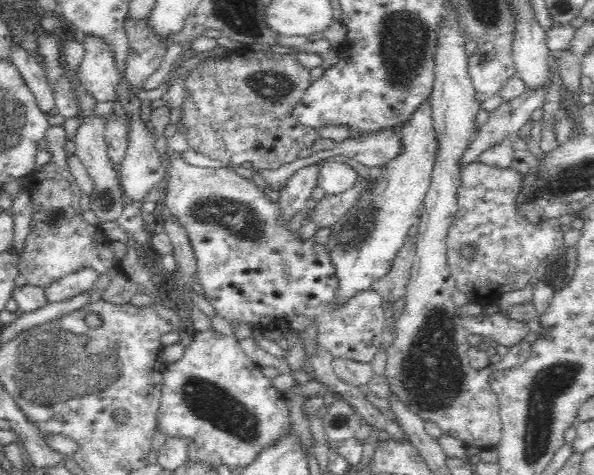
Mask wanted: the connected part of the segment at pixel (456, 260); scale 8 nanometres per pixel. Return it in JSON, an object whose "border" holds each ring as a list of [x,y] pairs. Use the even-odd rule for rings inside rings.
{"border":[[[478,159],[462,167],[459,209],[446,237],[447,263],[459,291],[464,291],[469,301],[482,306],[508,291],[532,284],[540,261],[549,257],[555,247],[563,245],[560,219],[528,224],[516,212],[515,193],[521,177],[522,174],[511,167],[495,167]],[[463,245],[475,247],[471,257],[461,255]]]}

